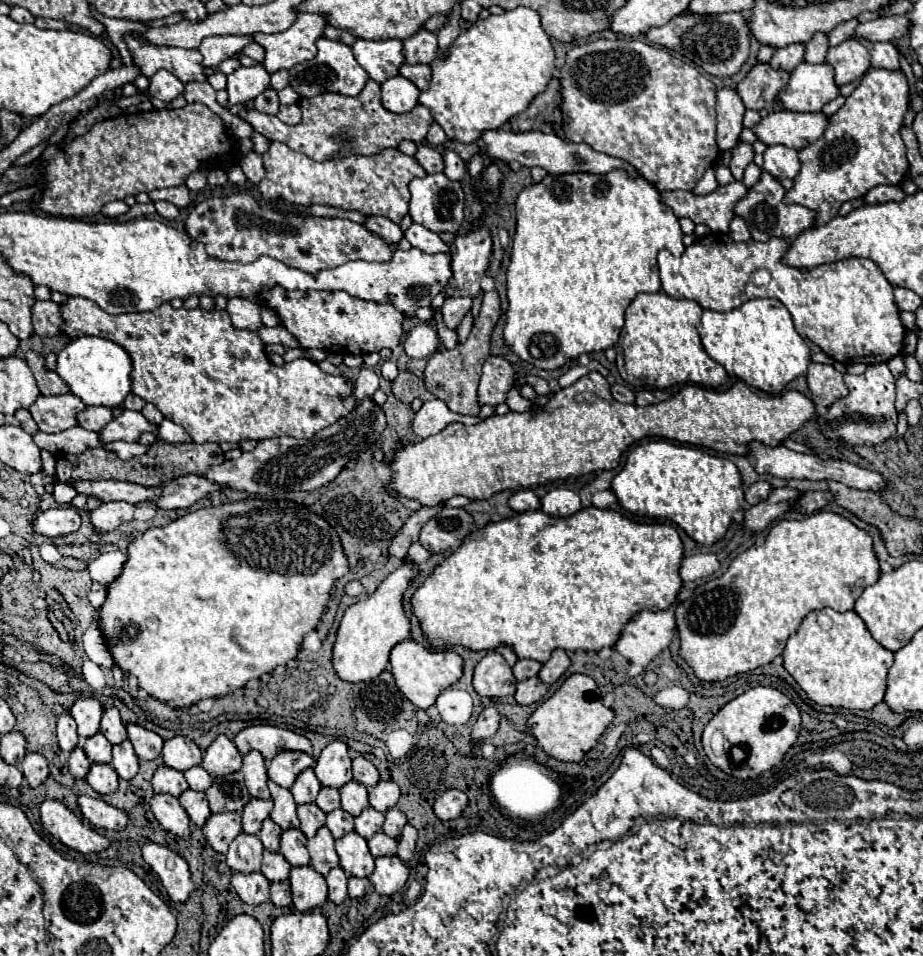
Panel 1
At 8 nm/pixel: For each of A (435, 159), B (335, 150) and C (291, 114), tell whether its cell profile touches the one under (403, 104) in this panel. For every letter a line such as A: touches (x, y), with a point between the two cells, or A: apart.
A: apart
B: touches (391, 110)
C: apart

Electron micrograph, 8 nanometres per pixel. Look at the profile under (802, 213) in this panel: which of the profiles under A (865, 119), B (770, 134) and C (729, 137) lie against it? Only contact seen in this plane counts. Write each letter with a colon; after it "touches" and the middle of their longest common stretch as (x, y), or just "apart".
A: touches (802, 206)
B: apart
C: apart

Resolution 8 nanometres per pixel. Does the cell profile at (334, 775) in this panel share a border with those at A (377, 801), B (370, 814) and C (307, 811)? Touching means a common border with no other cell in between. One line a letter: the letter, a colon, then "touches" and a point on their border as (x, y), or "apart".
A: apart
B: apart
C: apart

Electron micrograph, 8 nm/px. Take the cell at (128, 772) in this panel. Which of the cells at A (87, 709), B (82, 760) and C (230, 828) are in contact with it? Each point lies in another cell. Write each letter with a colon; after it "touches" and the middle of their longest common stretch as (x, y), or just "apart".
A: apart
B: apart
C: apart

